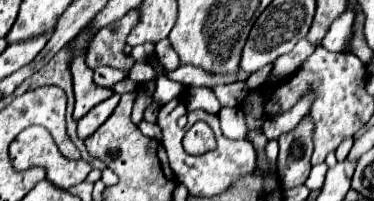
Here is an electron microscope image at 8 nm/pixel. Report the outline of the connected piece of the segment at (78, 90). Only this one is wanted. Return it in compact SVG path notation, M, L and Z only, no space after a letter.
M76 55L72 61L72 79L74 79L74 95L76 95L76 107L74 107L74 119L80 119L86 115L94 105L100 101L106 101L114 95L114 89L100 87L94 83L94 71L84 63L84 55Z

